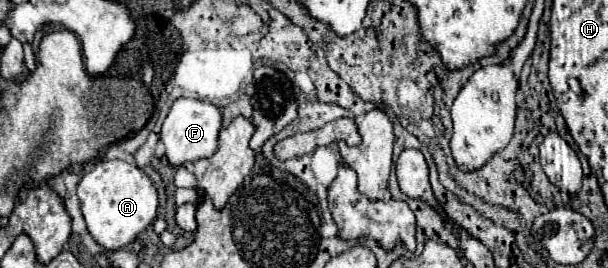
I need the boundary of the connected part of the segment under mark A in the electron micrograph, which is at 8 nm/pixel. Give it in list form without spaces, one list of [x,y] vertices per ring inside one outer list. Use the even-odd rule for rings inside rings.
[[[102,160],[78,182],[78,200],[90,236],[104,250],[120,250],[132,244],[156,218],[158,192],[136,164],[126,160]]]

